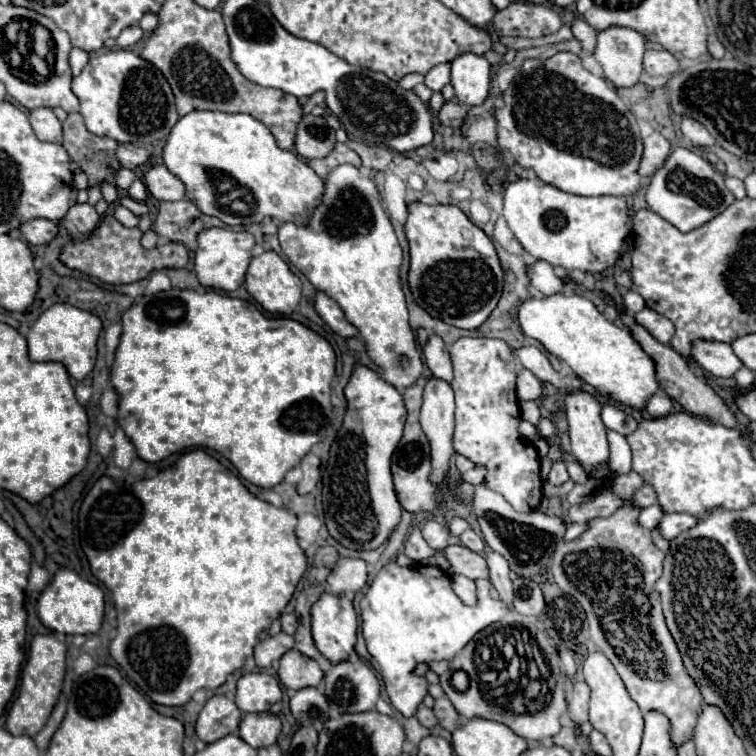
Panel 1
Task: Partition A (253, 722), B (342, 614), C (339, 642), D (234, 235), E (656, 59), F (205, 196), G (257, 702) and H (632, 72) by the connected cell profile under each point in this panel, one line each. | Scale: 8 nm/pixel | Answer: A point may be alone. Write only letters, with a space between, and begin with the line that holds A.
A
B C
D
E
F
G
H

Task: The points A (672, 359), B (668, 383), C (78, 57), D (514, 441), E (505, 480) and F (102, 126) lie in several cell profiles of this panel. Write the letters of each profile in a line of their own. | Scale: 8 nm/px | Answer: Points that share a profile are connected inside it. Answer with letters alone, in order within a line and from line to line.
A B
C
D E
F

